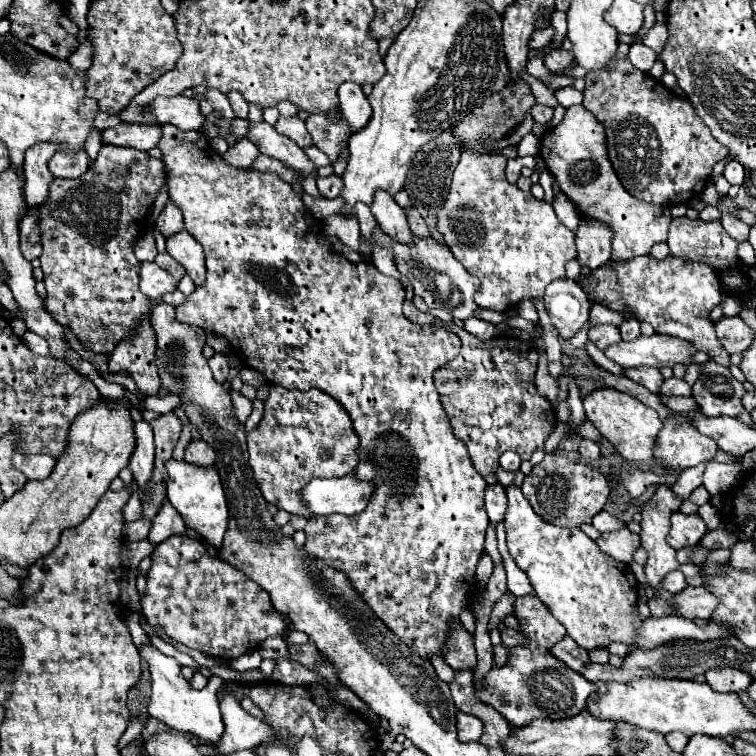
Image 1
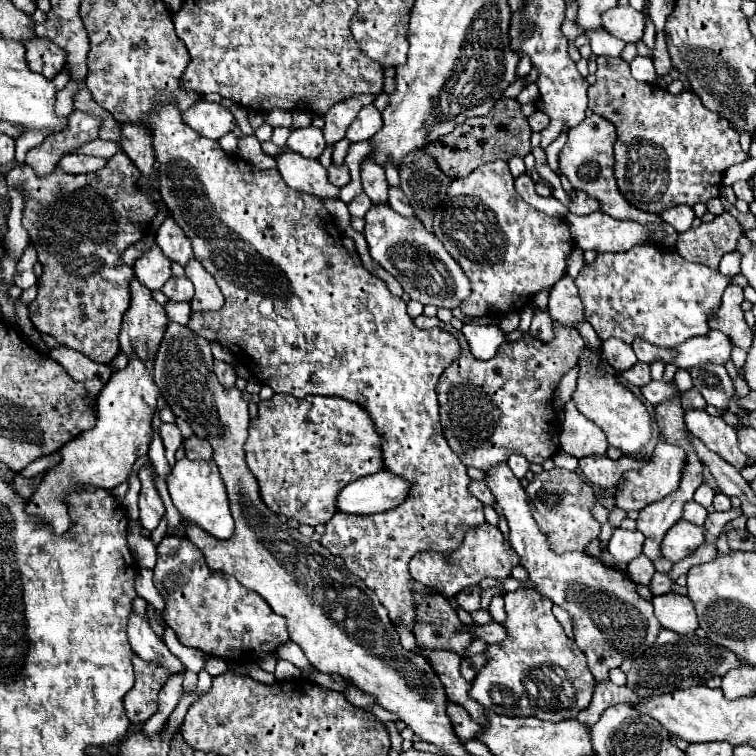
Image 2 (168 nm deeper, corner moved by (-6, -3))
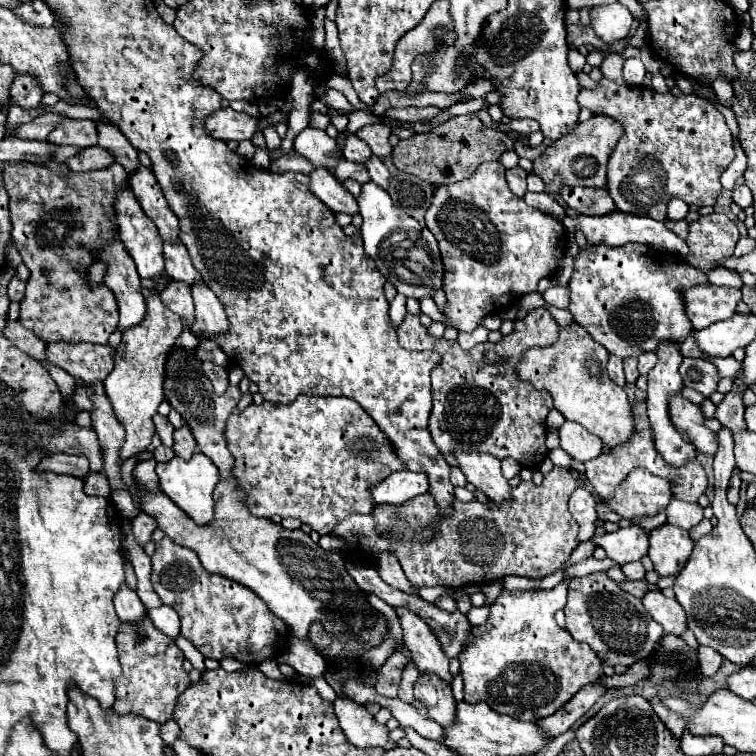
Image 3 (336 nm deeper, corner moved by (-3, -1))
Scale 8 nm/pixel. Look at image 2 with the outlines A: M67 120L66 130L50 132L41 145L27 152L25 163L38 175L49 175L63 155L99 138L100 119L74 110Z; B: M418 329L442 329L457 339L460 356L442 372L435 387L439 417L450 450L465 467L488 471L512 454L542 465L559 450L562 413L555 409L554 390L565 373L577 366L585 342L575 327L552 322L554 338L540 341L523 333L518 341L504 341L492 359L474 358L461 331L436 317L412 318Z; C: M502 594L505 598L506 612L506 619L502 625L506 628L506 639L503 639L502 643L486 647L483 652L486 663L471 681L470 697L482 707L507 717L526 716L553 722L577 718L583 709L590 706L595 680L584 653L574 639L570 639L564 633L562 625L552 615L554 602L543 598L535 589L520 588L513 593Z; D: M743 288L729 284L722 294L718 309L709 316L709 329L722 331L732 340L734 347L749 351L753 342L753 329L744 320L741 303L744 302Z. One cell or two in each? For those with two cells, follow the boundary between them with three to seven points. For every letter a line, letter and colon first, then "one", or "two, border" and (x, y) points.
A: one
B: one
C: one
D: one

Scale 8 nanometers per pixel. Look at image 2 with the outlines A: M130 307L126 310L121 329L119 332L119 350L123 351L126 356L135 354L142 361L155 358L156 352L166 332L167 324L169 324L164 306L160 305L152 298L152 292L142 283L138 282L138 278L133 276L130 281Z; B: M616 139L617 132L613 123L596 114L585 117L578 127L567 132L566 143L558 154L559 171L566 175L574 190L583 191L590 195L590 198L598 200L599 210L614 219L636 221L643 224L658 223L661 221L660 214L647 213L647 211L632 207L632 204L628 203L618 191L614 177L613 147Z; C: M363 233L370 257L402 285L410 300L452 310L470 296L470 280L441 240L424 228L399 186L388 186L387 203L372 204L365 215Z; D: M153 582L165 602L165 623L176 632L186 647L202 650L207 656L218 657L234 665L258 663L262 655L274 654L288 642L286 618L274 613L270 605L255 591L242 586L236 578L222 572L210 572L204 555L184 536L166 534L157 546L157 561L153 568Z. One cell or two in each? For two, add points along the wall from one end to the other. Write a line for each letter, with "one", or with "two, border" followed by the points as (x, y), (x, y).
A: one
B: one
C: two, border (387, 203), (400, 214), (414, 216)
D: one

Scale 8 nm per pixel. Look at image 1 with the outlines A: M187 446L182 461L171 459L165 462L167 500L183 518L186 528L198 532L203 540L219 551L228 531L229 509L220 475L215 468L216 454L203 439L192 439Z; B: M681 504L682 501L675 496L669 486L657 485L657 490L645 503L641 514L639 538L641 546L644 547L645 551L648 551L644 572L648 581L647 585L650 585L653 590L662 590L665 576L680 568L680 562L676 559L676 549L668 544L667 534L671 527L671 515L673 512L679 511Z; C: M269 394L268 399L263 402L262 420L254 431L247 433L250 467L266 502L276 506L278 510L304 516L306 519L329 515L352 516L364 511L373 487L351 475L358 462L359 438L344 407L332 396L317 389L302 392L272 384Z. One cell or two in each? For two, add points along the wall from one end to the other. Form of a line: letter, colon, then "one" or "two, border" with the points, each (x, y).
A: two, border (183, 460), (201, 467), (214, 466)
B: one
C: two, border (350, 474), (329, 478), (313, 477), (298, 491), (301, 502), (313, 516)

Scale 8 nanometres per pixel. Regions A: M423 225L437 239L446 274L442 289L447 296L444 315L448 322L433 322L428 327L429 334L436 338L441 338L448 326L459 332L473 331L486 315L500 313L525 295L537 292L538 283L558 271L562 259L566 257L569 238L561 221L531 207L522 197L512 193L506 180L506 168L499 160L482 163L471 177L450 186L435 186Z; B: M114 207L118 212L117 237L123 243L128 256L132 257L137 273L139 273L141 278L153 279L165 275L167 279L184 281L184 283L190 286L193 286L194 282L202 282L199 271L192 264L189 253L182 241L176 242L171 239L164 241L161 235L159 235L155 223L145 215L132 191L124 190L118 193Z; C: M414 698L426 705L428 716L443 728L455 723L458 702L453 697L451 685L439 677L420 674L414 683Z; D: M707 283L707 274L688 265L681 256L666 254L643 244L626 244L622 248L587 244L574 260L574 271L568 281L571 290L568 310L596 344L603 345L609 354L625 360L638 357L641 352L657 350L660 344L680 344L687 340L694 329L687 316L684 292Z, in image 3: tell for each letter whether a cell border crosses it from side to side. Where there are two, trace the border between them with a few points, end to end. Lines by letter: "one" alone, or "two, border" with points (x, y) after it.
A: one
B: two, border (164, 241), (162, 248), (164, 274)
C: one
D: one

